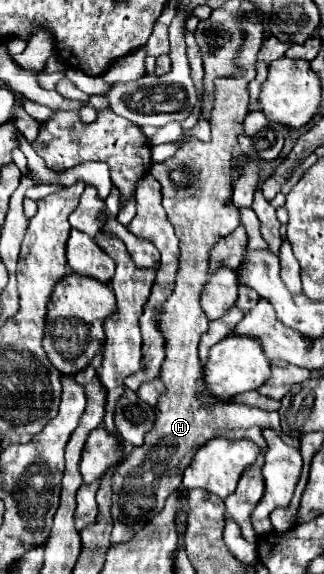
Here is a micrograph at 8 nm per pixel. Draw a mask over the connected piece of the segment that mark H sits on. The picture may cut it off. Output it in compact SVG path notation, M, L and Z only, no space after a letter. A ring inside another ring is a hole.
M245 24L245 44L239 52L237 64L245 70L241 76L221 78L215 82L215 104L211 110L211 142L189 140L179 148L179 152L165 160L163 164L153 164L151 174L163 186L163 208L175 228L175 234L181 242L181 262L175 276L175 288L171 296L163 302L163 312L159 316L159 328L167 338L165 362L161 366L161 380L167 386L167 392L157 402L157 420L153 430L145 436L145 444L133 448L131 454L117 466L113 476L113 534L111 546L129 542L155 514L163 510L165 500L171 492L181 486L183 470L193 462L197 450L213 438L251 438L261 450L265 450L265 440L261 436L263 428L273 428L281 432L279 414L267 412L253 406L243 406L235 402L205 402L205 396L199 394L203 384L203 368L199 362L197 346L201 334L207 332L207 316L201 310L201 292L209 280L209 252L219 238L231 234L241 226L239 208L231 202L231 158L237 146L239 134L243 134L243 120L247 116L247 82L255 78L255 60L261 48L263 28L261 24ZM189 166L195 176L195 184L189 188L175 186L169 180L169 170Z

